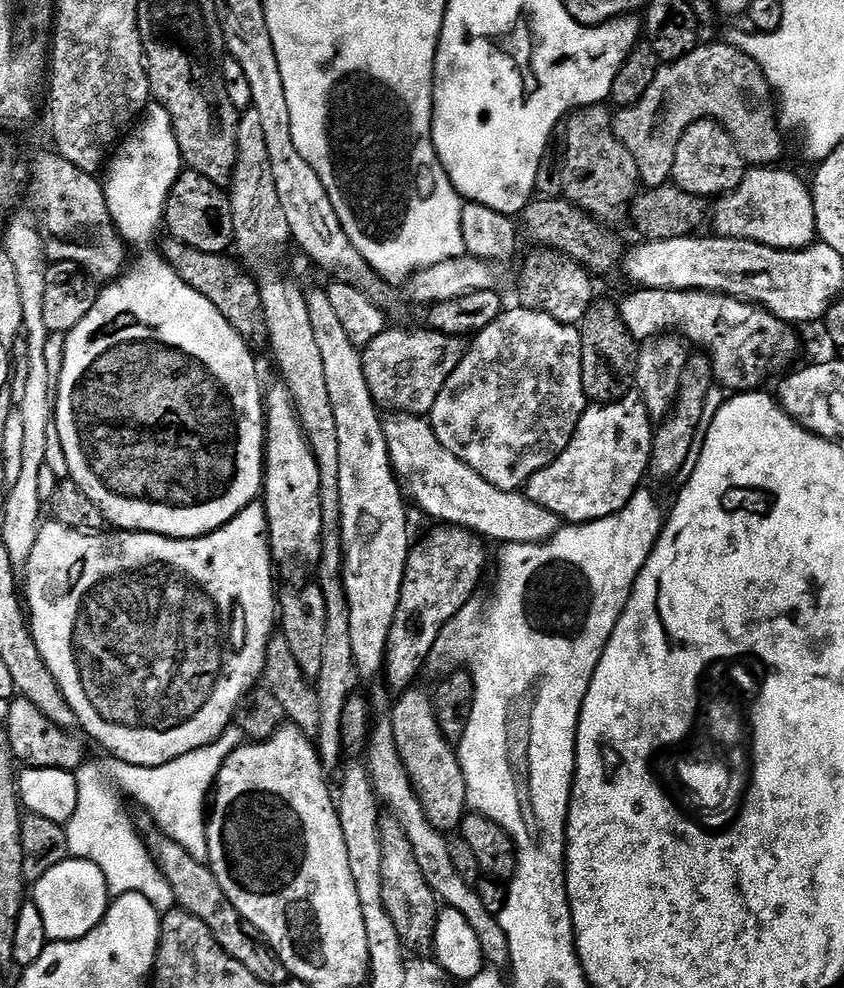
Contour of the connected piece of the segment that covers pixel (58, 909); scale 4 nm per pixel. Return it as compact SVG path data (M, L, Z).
M69 858L42 874L42 878L31 889L30 896L35 900L38 910L42 910L49 941L77 940L90 934L90 930L104 921L110 905L108 879L109 873L91 859Z

